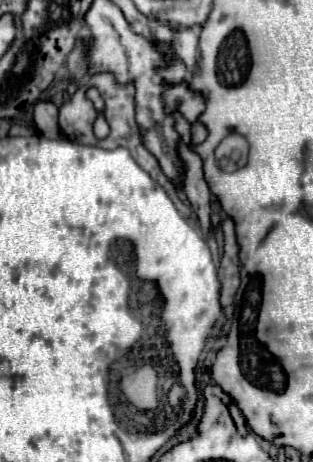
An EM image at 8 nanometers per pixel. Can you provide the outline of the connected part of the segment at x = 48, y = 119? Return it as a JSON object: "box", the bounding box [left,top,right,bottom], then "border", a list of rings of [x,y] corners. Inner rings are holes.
{"box":[34,100,60,138],"border":[[[38,100],[34,106],[36,112],[36,128],[42,136],[48,138],[58,138],[60,136],[60,128],[56,122],[56,106],[48,100]]]}

